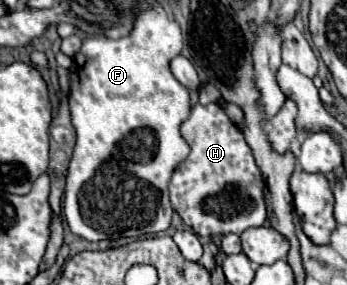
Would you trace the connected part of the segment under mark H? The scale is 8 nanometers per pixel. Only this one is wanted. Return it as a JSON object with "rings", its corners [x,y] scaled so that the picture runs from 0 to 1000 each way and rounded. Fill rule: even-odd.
{"rings":[[[568,361],[550,382],[545,418],[522,439],[522,474],[545,502],[550,537],[545,551],[499,600],[499,621],[487,635],[487,684],[499,733],[522,754],[527,782],[545,789],[568,825],[602,832],[602,825],[660,825],[683,818],[695,825],[718,796],[752,796],[769,768],[769,719],[758,684],[758,621],[752,600],[729,558],[729,537],[689,460],[683,439],[660,425],[643,375],[631,361],[579,368]]]}

